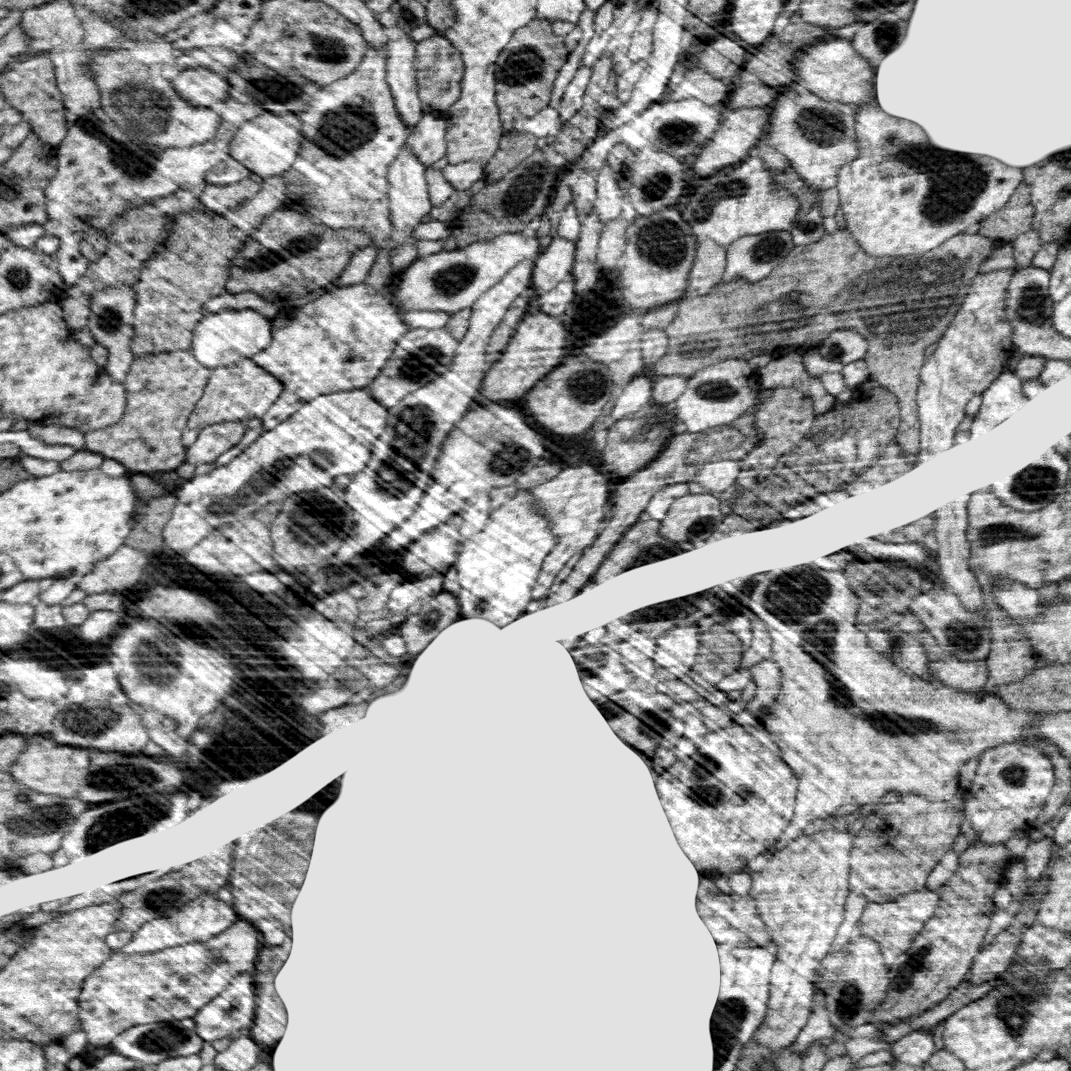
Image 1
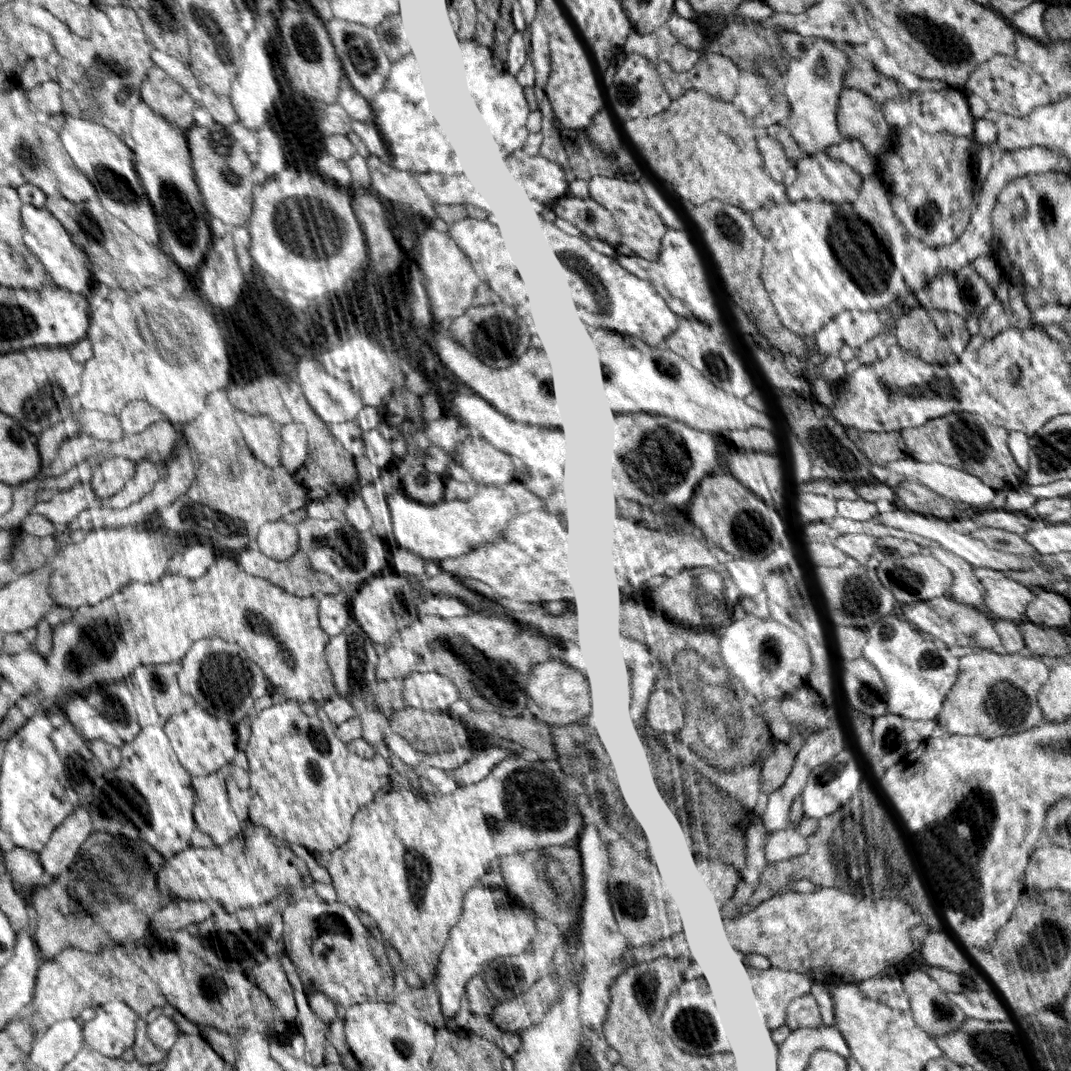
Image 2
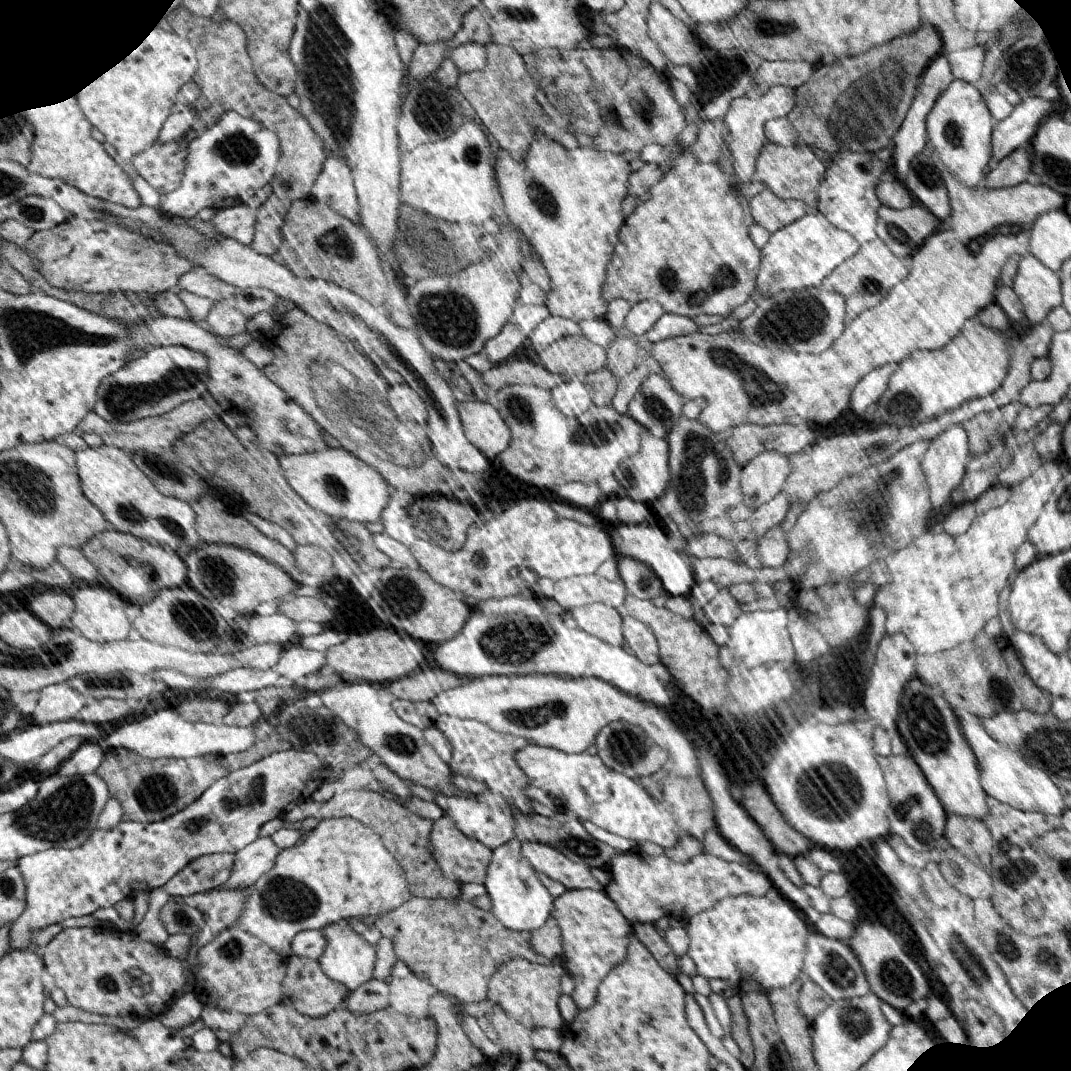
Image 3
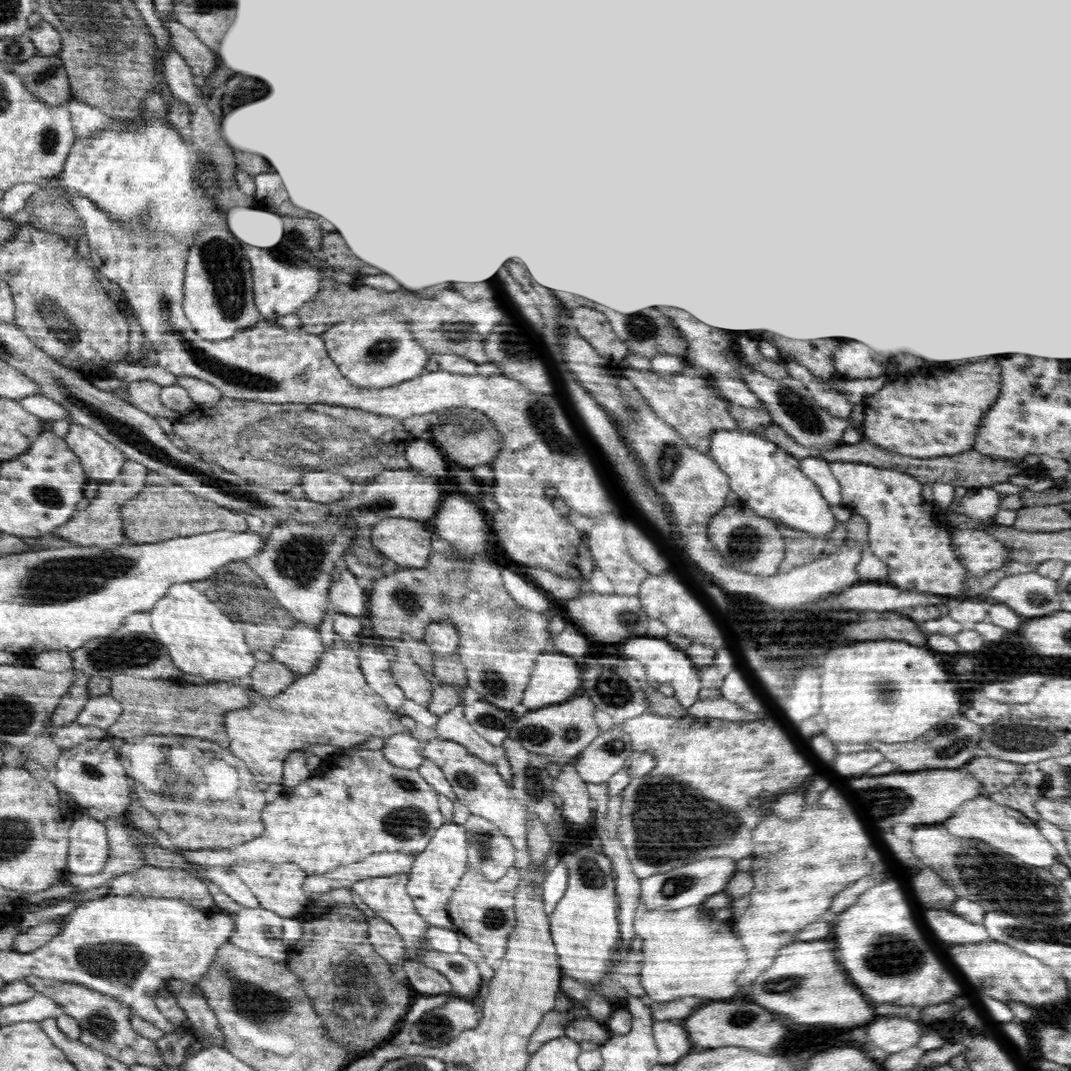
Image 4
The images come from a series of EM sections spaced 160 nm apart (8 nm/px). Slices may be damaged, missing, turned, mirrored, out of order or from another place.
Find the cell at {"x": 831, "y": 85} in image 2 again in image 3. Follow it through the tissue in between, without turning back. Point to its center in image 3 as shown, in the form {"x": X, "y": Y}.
{"x": 346, "y": 958}

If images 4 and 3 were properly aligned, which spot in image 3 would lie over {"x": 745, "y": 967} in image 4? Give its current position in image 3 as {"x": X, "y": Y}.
{"x": 1044, "y": 484}

